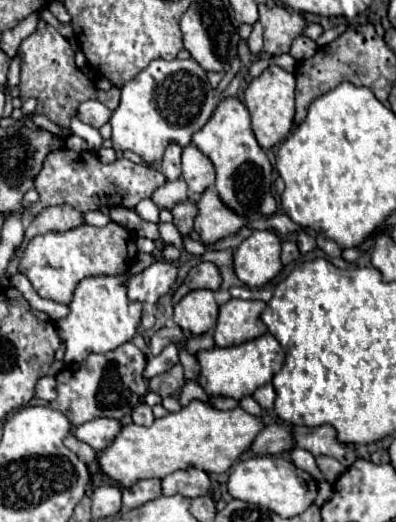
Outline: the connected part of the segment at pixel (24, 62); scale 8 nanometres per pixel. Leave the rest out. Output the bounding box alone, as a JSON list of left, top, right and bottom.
[19,21,97,129]

